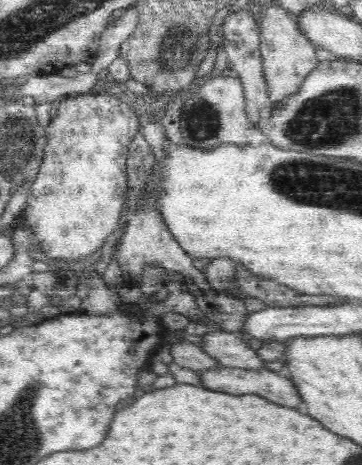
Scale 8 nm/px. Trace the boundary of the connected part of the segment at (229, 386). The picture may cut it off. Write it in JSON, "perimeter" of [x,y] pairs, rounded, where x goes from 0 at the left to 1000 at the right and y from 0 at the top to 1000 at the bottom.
{"perimeter":[[[630,789],[591,796],[547,796],[552,830],[580,839],[613,839],[630,847],[713,847],[773,873],[818,877],[834,854],[812,819],[779,811],[743,794],[644,794]]]}

